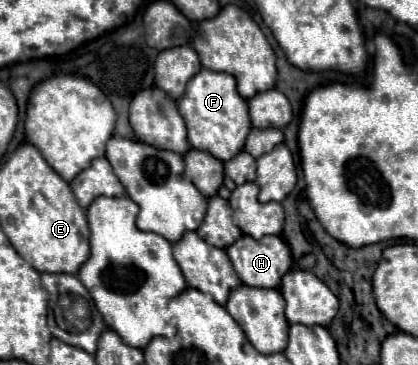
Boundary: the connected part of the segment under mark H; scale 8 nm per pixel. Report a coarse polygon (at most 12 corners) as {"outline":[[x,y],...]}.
{"outline":[[281,236],[227,248],[241,282],[279,288],[291,268]]}

